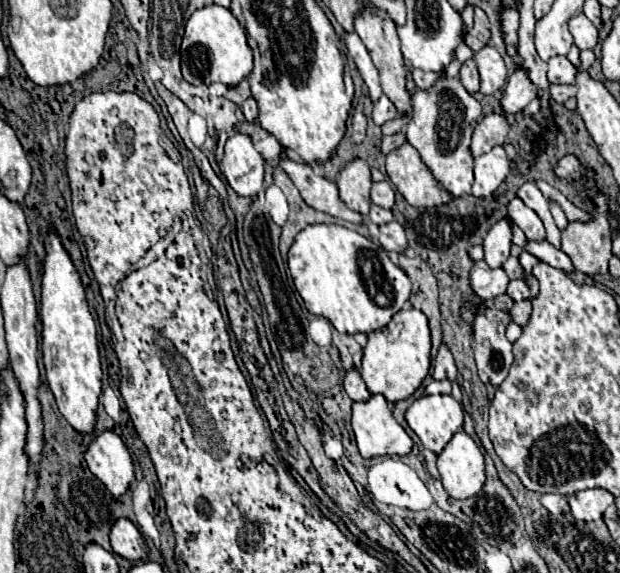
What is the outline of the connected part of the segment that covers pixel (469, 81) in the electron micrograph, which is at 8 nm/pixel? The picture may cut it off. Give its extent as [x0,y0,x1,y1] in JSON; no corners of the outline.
[461,59,479,93]

